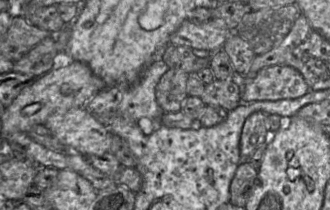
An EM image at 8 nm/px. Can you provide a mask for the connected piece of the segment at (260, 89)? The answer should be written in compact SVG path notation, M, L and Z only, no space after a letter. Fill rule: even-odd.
M287 65L261 69L253 78L243 80L242 102L297 99L310 91L302 74Z

